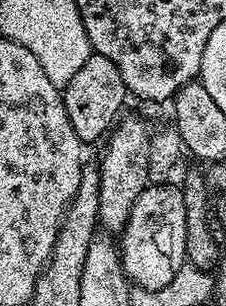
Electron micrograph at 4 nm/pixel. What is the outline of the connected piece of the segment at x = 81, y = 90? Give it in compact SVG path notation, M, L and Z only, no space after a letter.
M94 52L74 73L61 93L65 112L69 116L69 124L73 124L73 132L77 132L77 136L84 144L97 141L103 133L104 137L114 127L117 119L124 113L123 101L129 98L125 81L121 78L117 65L113 64L107 56Z

